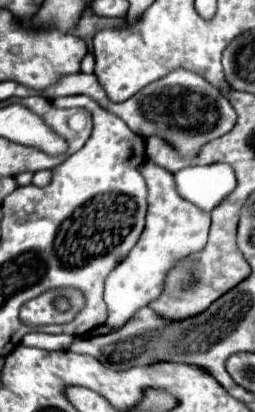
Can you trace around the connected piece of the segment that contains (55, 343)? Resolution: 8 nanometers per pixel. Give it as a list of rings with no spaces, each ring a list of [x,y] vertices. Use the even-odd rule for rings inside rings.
[[[28,333],[22,343],[28,347],[38,347],[46,351],[62,351],[74,341],[72,335],[48,335],[48,333]]]

